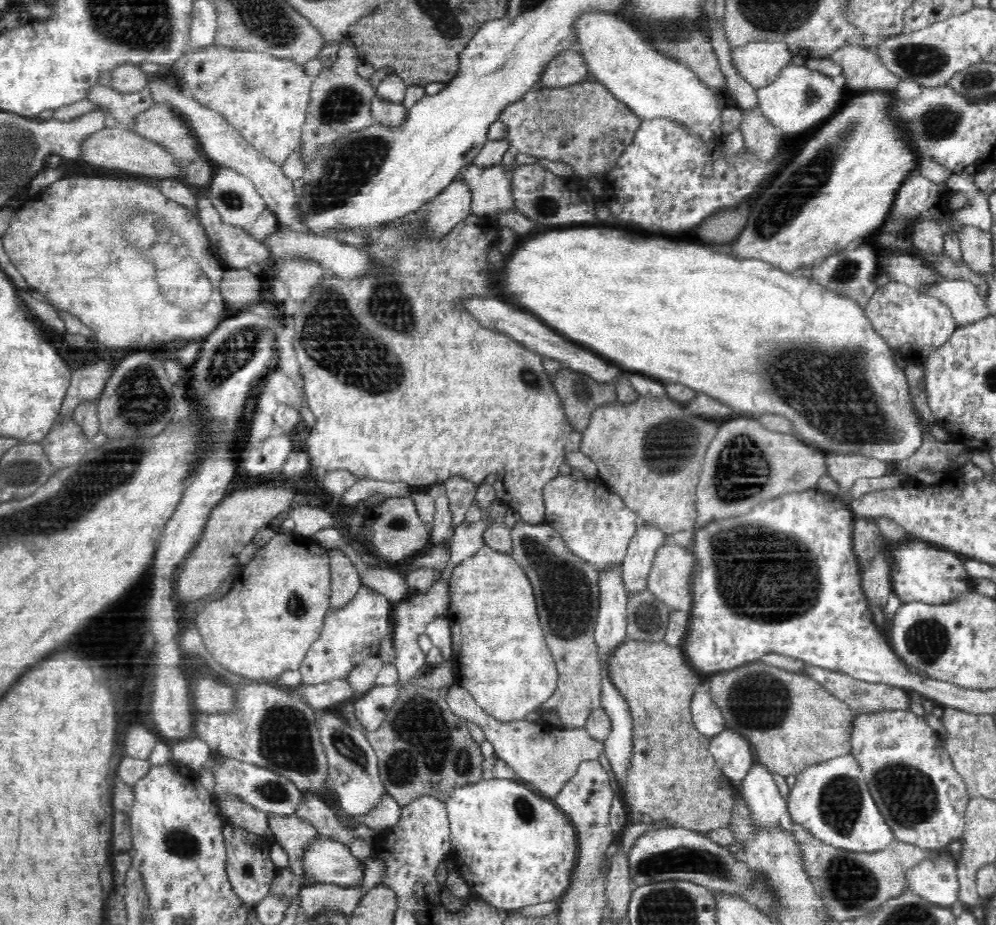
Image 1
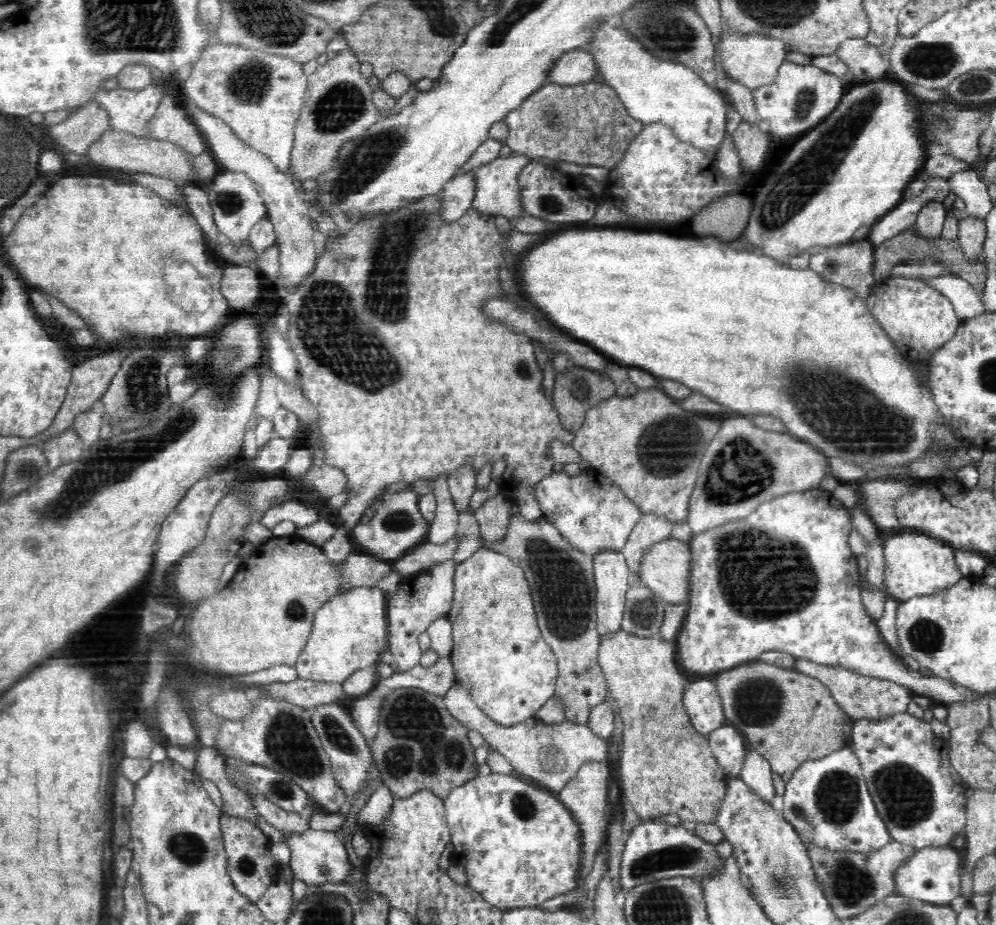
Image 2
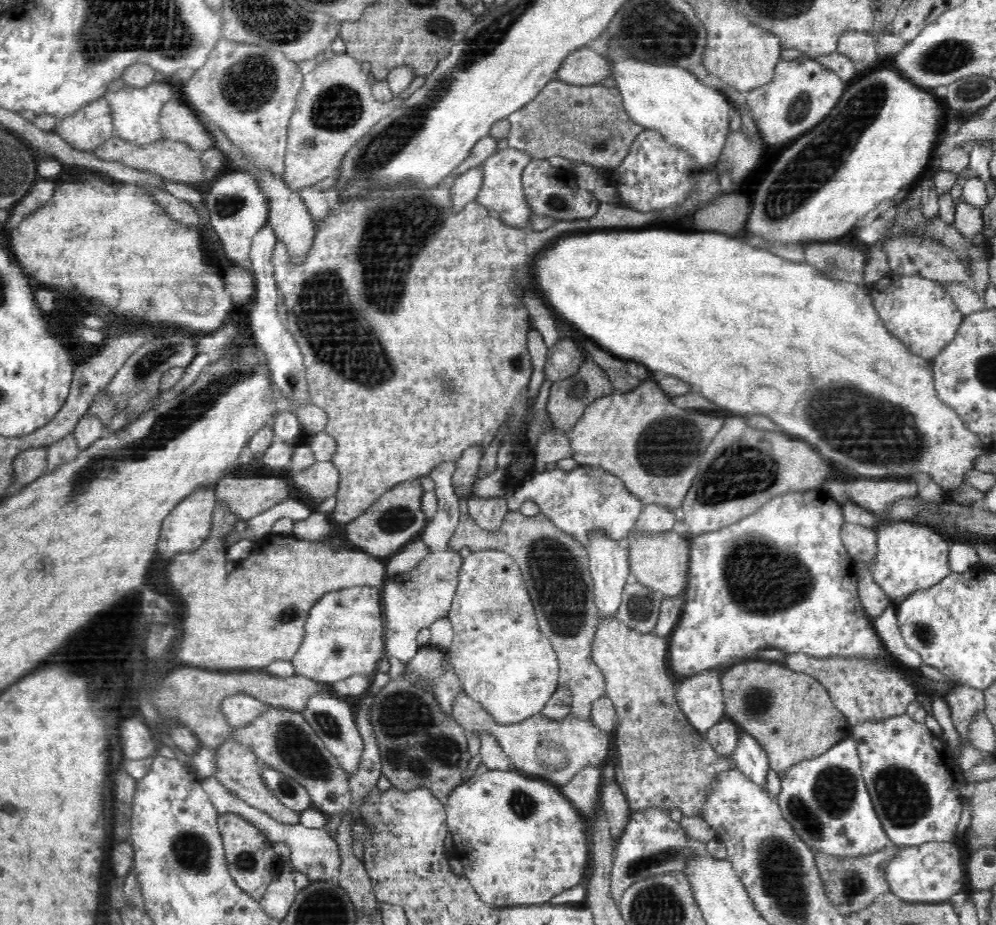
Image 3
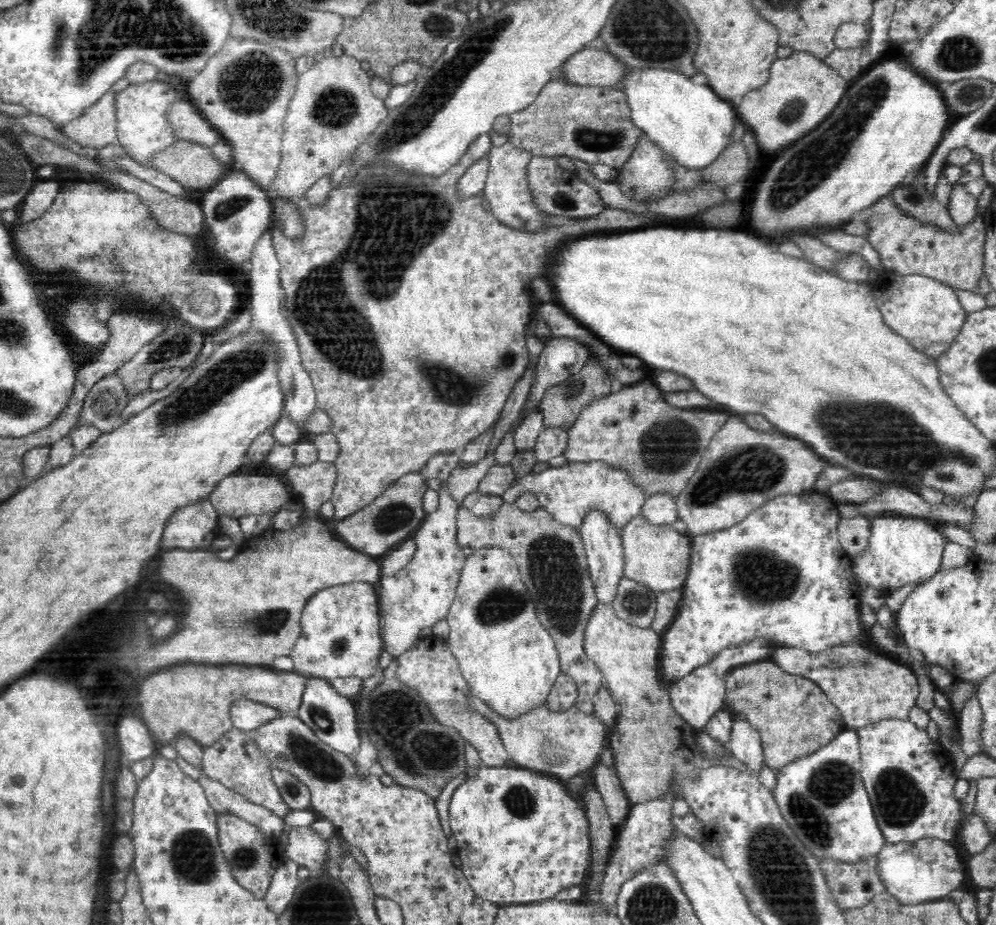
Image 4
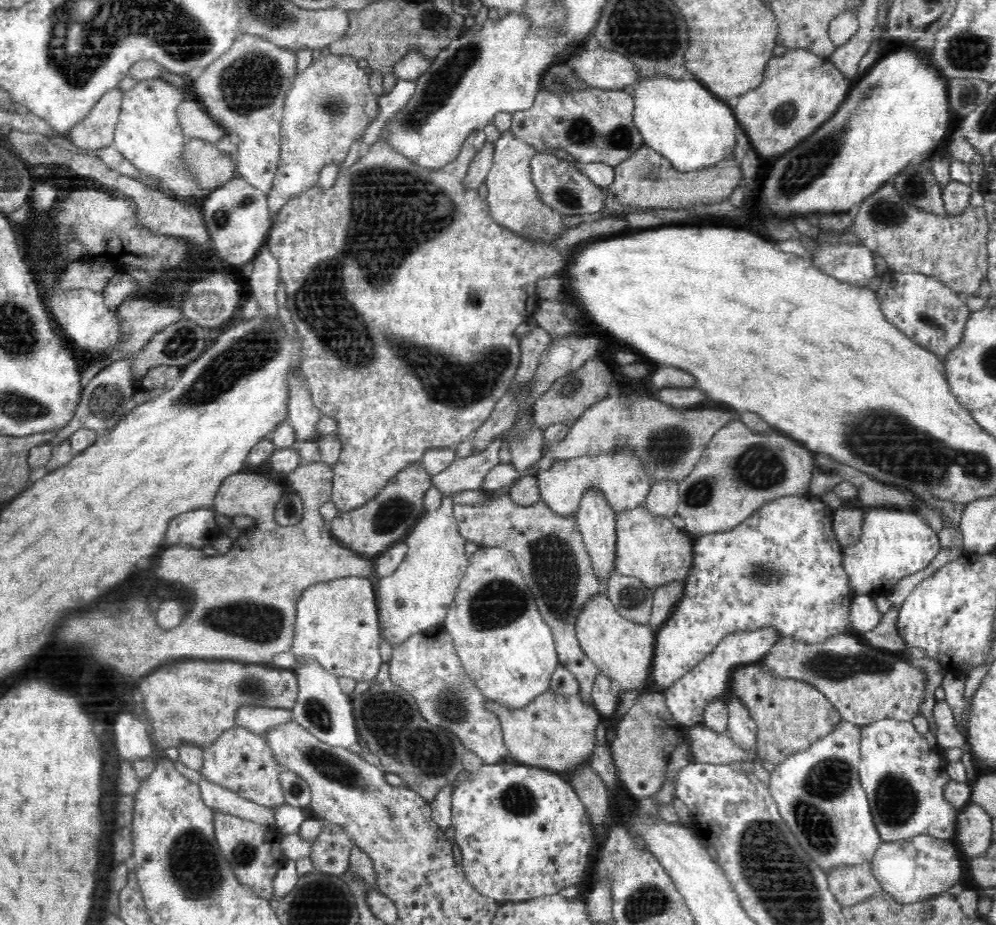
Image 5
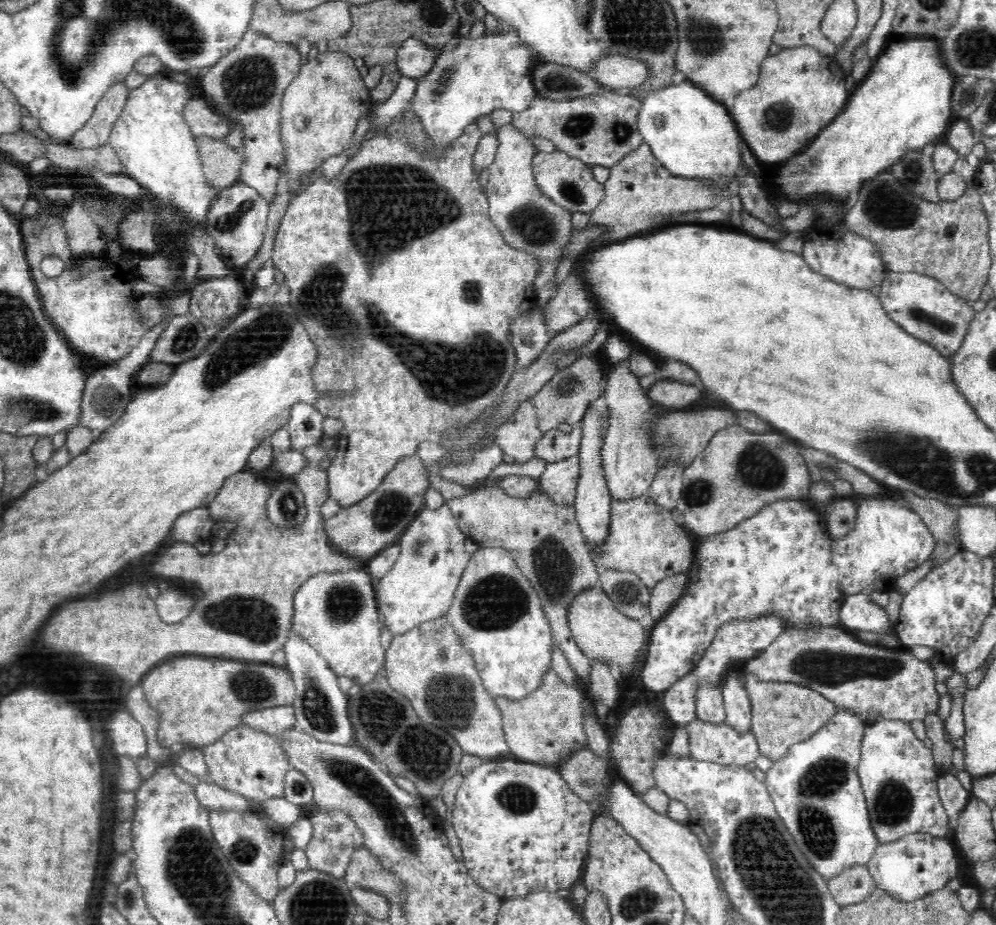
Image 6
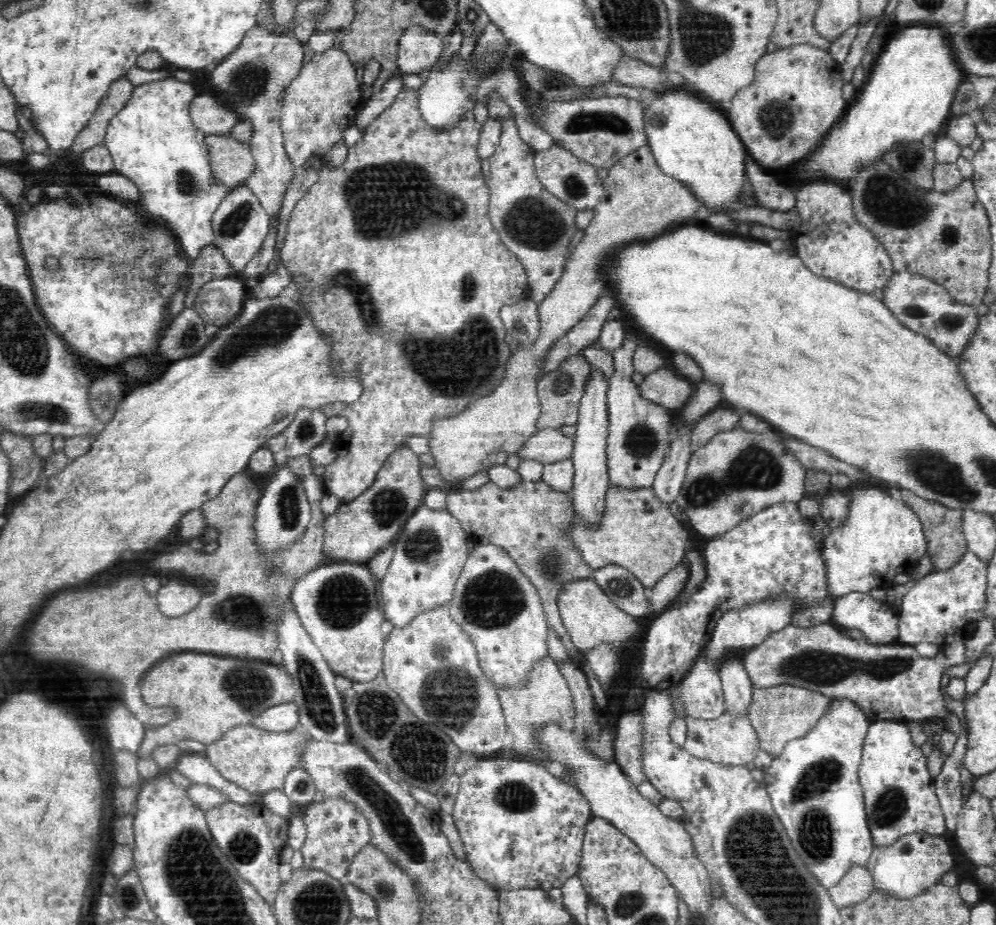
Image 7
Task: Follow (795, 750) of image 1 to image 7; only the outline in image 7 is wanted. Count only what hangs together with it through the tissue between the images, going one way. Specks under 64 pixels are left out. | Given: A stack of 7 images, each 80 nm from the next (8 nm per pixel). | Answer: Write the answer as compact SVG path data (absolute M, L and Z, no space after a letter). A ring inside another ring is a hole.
M778 684L768 688L754 685L748 718L756 729L760 750L772 757L778 756L788 743L807 735L818 724L820 718L827 714L831 699L796 685Z

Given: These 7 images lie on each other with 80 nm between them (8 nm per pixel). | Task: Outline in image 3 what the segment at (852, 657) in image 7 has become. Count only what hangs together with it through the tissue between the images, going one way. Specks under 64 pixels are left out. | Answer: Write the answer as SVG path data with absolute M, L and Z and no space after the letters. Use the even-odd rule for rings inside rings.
M785 653L782 664L794 672L803 672L820 681L835 707L844 713L853 727L864 721L879 721L906 714L906 708L916 700L918 694L912 683L900 672L863 660L848 660L839 656L814 659L810 655Z

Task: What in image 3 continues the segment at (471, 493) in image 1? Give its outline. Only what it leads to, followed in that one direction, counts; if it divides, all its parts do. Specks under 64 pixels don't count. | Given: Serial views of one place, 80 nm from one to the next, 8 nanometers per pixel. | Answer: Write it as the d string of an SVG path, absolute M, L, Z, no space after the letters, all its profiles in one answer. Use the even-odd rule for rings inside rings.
M470 448L463 452L456 463L456 470L452 476L452 485L459 497L467 500L473 492L473 484L476 482L476 474L479 472L482 452L479 448Z

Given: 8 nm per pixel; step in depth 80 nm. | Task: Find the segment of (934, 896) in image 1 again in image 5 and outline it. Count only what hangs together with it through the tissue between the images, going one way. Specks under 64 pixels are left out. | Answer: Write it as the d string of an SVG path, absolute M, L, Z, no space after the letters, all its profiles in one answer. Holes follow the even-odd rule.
M922 833L906 840L883 841L871 860L871 871L882 891L889 892L899 903L915 903L946 892L958 883L961 875L960 861L958 850L948 839Z

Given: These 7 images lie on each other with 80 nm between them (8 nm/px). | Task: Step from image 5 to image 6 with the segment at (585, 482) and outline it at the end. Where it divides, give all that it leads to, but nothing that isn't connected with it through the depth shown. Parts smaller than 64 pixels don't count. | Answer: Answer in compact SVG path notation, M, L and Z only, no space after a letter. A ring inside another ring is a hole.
M629 358L618 361L612 371L606 373L605 406L610 409L611 418L600 458L601 470L613 500L636 500L647 495L659 471L656 451L648 446L648 424L652 424L654 405L646 395L647 390L638 382L639 377L630 369ZM577 455L548 463L539 478L539 486L557 507L573 507L576 498L579 460Z

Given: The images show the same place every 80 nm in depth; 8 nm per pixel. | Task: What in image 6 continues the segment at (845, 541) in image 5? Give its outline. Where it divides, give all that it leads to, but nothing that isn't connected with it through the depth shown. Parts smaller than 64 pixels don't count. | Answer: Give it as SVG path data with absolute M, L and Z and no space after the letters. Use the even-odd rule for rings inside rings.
M838 498L826 507L824 519L828 524L828 533L832 538L846 538L848 532L854 532L856 528L856 514L858 508L852 500Z

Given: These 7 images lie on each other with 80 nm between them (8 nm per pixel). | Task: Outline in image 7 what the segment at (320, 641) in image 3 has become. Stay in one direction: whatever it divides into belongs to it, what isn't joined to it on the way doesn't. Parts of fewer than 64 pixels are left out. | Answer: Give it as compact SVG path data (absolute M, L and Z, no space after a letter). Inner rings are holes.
M337 562L330 567L320 567L314 572L308 572L292 587L290 599L302 627L320 649L332 671L353 680L354 683L374 680L380 674L383 670L385 644L381 626L385 616L378 602L376 583L366 563Z

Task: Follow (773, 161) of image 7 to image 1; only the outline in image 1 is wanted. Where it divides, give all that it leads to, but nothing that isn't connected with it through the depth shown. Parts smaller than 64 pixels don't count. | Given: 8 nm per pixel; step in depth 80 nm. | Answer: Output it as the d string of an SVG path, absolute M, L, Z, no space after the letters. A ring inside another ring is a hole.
M790 63L779 72L772 84L757 90L757 104L760 112L789 138L806 134L829 119L844 102L844 90L838 88L831 77L806 65Z

